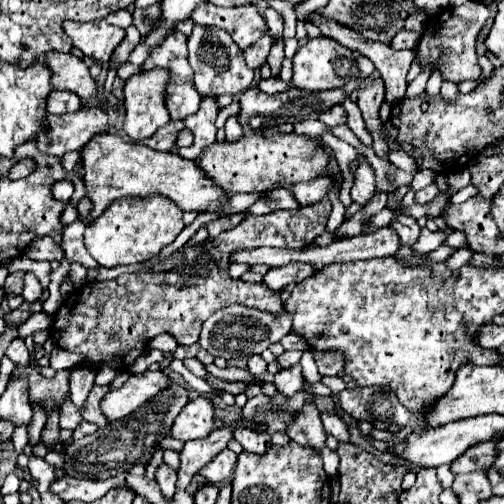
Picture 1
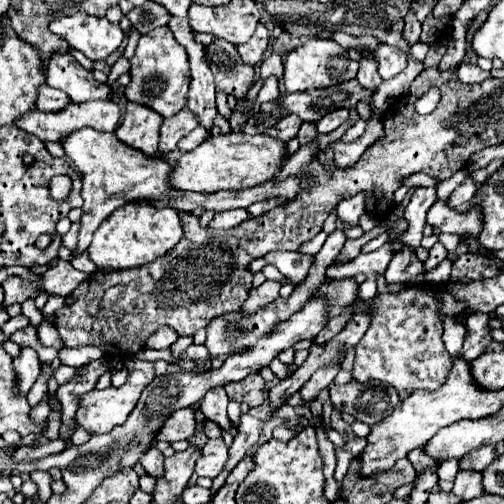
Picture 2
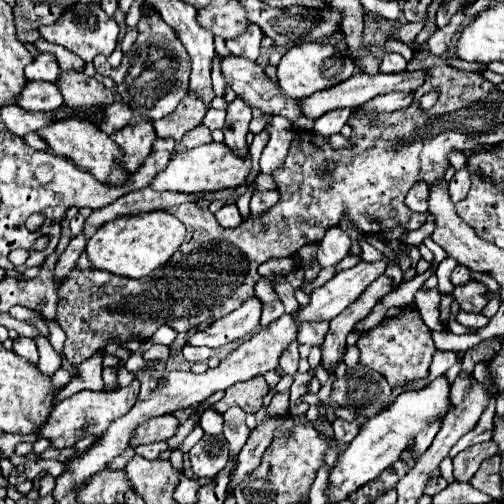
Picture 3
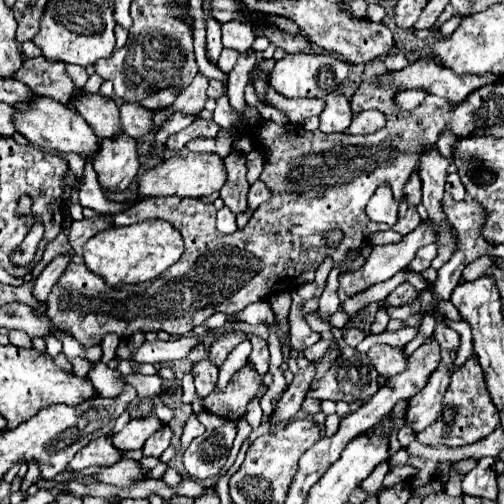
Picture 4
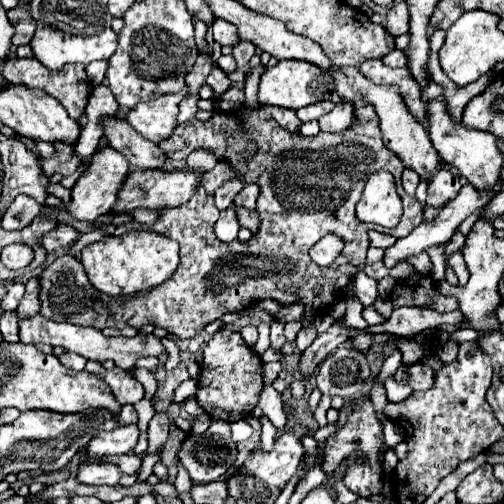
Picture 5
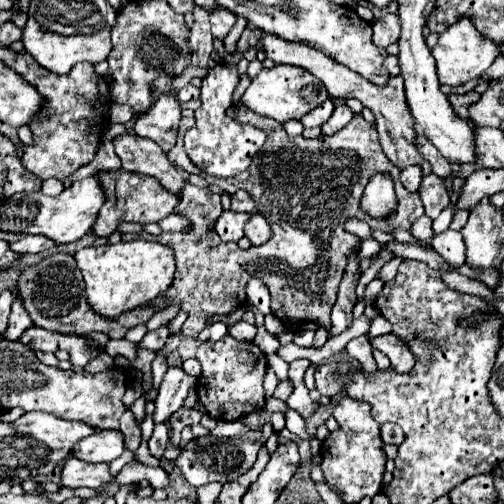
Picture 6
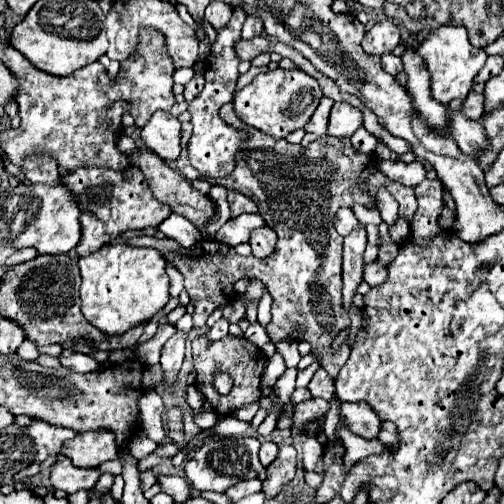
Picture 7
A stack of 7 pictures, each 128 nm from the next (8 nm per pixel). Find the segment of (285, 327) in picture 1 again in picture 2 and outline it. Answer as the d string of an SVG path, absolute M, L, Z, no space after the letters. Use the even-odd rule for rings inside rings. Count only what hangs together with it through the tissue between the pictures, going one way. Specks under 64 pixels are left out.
M340 230L332 232L332 234L326 238L322 250L314 256L316 264L312 264L308 276L304 278L304 282L302 282L300 286L294 288L294 292L292 292L290 298L276 298L272 304L264 306L264 308L262 308L260 312L256 312L254 316L242 316L240 312L230 312L230 314L224 314L224 316L214 318L214 320L208 324L208 328L206 328L206 330L208 330L206 346L208 346L210 354L212 354L214 358L226 358L226 356L230 356L230 354L234 354L234 352L240 352L240 350L244 350L244 348L252 348L252 346L254 346L262 336L266 336L276 324L288 320L290 314L294 314L296 310L300 310L300 306L304 306L304 302L310 300L312 292L316 292L316 288L320 288L320 284L324 284L324 280L326 280L326 268L336 260L336 256L338 256L338 252L342 250L342 244L344 244L344 242L346 242L346 236L344 236Z

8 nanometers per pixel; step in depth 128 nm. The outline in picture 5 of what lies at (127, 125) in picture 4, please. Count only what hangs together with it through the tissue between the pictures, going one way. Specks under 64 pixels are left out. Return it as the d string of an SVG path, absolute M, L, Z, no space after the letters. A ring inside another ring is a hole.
M184 88L172 96L160 96L148 104L138 104L128 114L128 124L154 144L168 140L176 128L178 102L184 98Z

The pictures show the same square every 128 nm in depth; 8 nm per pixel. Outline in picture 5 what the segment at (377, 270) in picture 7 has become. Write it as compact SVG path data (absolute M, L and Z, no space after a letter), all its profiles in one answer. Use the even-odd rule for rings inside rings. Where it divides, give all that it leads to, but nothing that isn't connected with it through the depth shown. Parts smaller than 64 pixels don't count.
M422 252L420 256L414 256L412 260L406 260L406 262L410 262L414 268L418 268L418 272L422 272L422 274L428 274L432 270L432 262L426 252Z

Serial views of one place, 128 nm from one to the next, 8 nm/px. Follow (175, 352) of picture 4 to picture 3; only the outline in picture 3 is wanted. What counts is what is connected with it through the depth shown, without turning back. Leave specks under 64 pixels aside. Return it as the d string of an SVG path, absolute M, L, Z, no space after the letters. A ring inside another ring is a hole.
M250 298L244 306L236 308L232 314L212 322L208 328L198 330L190 340L184 344L190 346L208 346L208 348L220 348L226 342L234 342L250 334L258 322L260 322L262 302L258 298Z

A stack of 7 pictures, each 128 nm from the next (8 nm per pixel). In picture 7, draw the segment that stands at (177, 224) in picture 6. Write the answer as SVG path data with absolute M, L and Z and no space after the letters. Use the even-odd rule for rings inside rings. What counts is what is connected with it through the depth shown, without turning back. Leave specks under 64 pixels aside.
M170 214L160 226L158 230L166 236L166 238L172 238L176 242L180 242L184 248L190 248L194 242L200 242L202 240L202 234L196 226L192 226L186 218L178 216L178 214Z

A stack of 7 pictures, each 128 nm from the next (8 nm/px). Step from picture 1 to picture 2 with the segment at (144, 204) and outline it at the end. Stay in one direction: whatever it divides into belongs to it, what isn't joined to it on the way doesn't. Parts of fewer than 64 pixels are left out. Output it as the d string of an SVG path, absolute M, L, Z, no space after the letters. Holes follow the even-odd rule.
M126 204L118 208L100 224L94 232L94 240L88 248L90 260L106 272L112 270L126 270L126 268L140 268L166 252L170 252L182 238L182 222L174 208L154 208L150 204Z

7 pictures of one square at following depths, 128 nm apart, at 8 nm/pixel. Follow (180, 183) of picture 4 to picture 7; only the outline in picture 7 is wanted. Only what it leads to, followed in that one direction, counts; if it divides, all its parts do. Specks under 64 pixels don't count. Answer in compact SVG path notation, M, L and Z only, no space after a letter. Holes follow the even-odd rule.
M130 166L122 172L108 170L108 168L80 168L68 176L68 180L58 180L62 186L66 186L78 200L80 210L80 226L82 226L82 238L76 246L78 258L84 258L92 252L96 252L100 246L110 244L126 230L142 230L148 226L158 226L162 220L170 216L170 208L160 204L148 184L142 176L140 168Z

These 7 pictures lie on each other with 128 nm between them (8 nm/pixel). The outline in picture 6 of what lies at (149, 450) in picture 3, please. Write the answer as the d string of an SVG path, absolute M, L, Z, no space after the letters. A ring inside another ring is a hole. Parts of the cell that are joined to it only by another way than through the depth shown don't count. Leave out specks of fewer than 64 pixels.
M168 366L168 372L162 378L156 398L154 422L166 422L178 408L184 406L184 398L188 396L188 388L196 384L196 378L188 376L182 366Z

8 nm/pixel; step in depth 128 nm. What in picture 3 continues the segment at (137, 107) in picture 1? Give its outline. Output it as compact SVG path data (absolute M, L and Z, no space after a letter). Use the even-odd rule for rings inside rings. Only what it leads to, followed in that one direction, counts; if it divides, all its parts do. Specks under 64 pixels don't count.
M142 120L136 126L126 126L114 132L110 138L124 152L124 156L120 158L120 164L124 164L124 168L128 168L128 172L134 174L150 154L152 142L156 140L156 132L152 128L152 122Z

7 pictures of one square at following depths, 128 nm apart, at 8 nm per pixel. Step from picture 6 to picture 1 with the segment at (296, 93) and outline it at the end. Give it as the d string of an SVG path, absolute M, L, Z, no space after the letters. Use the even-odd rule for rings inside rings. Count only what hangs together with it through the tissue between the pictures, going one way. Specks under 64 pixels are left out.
M320 36L308 40L292 58L292 84L302 90L330 90L342 88L348 80L358 76L358 66L350 50L342 48L336 40Z

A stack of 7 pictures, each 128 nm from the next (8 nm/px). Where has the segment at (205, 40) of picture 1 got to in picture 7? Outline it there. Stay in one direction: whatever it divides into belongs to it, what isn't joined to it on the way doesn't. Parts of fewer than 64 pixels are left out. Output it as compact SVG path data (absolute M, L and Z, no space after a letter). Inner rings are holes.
M322 96L316 112L312 114L312 120L304 126L304 130L306 130L306 132L314 132L316 136L324 136L324 134L326 134L326 126L328 126L328 114L330 114L332 104L334 104L332 98Z

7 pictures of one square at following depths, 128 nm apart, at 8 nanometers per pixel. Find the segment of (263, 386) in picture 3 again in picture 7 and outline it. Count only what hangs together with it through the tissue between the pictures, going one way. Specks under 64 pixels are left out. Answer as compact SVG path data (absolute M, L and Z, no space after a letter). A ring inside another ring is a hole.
M198 336L192 342L192 354L194 354L194 370L196 370L196 388L204 394L204 398L214 406L214 410L222 416L229 416L240 406L248 402L260 400L261 381L264 366L266 366L266 356L258 346L248 342L246 338L234 338L234 336L224 336L222 340L210 342L206 336ZM216 372L228 372L234 378L234 388L228 396L220 396L212 388L212 380Z

